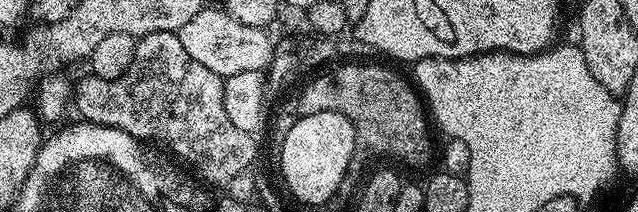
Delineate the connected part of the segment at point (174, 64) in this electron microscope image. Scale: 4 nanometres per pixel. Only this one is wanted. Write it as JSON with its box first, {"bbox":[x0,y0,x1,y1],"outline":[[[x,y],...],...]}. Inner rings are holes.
{"bbox":[74,32,256,188],"outline":[[[153,32],[142,35],[135,43],[133,64],[125,76],[112,82],[102,83],[103,94],[83,94],[74,99],[74,109],[79,109],[78,117],[84,122],[92,122],[94,126],[108,126],[127,132],[138,142],[150,144],[156,142],[164,151],[170,152],[176,159],[187,158],[187,162],[211,186],[226,188],[237,176],[237,172],[245,172],[254,167],[256,135],[246,134],[233,126],[232,120],[225,110],[223,99],[224,78],[217,72],[209,72],[205,64],[197,64],[189,52],[185,52],[185,44],[181,44],[178,33]]]}

